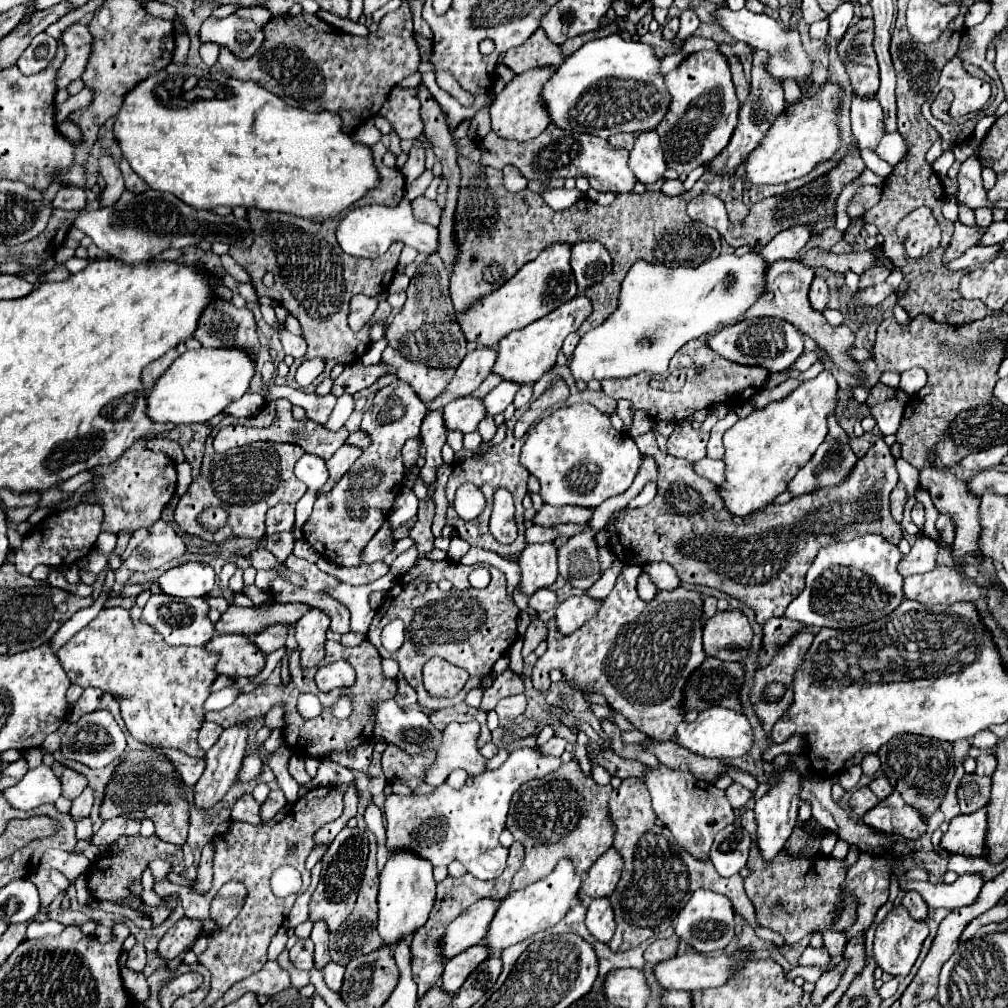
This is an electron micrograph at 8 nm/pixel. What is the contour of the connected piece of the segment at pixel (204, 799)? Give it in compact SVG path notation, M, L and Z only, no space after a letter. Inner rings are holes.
M235 723L235 725L227 727L227 729L221 733L219 741L215 743L215 747L207 751L207 757L205 757L207 767L205 767L201 779L199 779L199 781L195 783L195 787L193 787L193 793L195 793L193 803L195 803L197 809L209 811L215 803L219 803L219 801L223 799L223 795L225 795L225 793L229 791L229 787L233 785L233 781L235 781L235 777L237 777L237 771L239 771L239 765L241 765L241 761L243 761L245 747L247 747L247 729L249 729L247 723Z

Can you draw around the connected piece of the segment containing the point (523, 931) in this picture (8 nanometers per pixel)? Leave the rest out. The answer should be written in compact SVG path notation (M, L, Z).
M561 859L549 877L545 877L525 889L509 893L499 903L499 907L495 911L495 919L491 921L491 927L487 929L485 945L487 945L489 953L499 953L499 951L523 941L523 939L529 939L533 933L545 931L551 925L559 923L567 915L567 911L577 903L579 887L581 887L581 879L575 873L573 861Z

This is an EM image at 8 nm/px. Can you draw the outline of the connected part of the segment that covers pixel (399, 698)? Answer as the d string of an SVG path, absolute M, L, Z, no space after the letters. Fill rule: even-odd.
M399 673L397 683L399 683L399 689L397 689L395 701L397 701L401 707L413 707L413 705L417 703L417 693L415 693L415 689L405 681L403 673Z

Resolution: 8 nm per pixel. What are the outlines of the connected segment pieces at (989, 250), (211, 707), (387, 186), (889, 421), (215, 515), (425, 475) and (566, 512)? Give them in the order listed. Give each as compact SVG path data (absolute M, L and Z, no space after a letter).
M973 245L971 249L967 249L959 259L945 263L945 267L949 271L961 271L961 269L975 269L979 265L983 265L985 261L989 261L991 257L997 255L997 251L1001 249L1001 245L989 245L989 247L977 247Z
M234 677L235 683L231 687L223 688L211 694L204 703L204 711L219 711L231 705L238 697L239 689L250 681L247 677Z
M379 141L375 145L371 145L373 151L373 159L375 159L375 167L379 171L379 187L375 187L375 191L369 191L365 195L365 201L371 203L383 203L383 205L395 205L401 201L403 193L405 193L405 179L401 175L401 171L397 169L389 169L383 165L381 157L387 151L385 145Z
M889 397L883 403L871 405L871 417L877 421L877 427L887 435L899 429L903 417L903 403L897 397Z
M223 505L210 506L199 513L197 521L207 531L219 531L227 523L227 511L225 511Z
M441 411L427 413L427 417L421 425L421 439L423 439L423 447L425 447L427 455L425 455L425 467L421 469L419 477L425 487L431 487L435 483L437 469L443 465L441 447L445 445L445 439L447 439L447 429L443 425Z
M543 505L541 511L533 517L535 525L541 527L557 527L559 523L577 523L583 525L589 521L593 509L583 509L583 507L551 507Z

